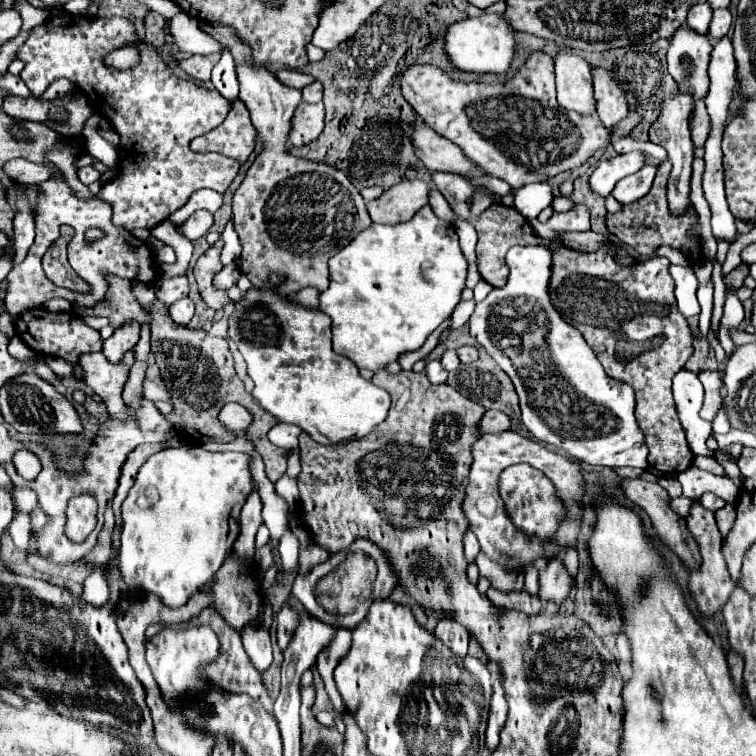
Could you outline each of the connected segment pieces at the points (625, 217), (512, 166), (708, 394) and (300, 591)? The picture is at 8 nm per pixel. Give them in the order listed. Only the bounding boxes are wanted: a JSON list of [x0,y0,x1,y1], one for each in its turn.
[[606,160,700,256],[400,52,610,190],[698,370,722,420],[292,560,330,624]]

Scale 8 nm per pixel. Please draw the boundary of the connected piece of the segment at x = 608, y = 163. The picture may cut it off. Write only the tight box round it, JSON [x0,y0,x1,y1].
[590,152,646,196]

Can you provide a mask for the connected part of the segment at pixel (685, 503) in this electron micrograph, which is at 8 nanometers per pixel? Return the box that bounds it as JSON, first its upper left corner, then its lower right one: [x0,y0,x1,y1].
[670,496,696,518]

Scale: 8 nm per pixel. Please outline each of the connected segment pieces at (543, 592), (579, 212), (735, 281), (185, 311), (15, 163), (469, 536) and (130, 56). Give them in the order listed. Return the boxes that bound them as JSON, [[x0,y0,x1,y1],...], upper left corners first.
[[538,560,574,604],[530,204,590,242],[724,264,748,290],[170,298,194,324],[4,158,61,184],[463,530,480,564],[106,48,138,68]]

